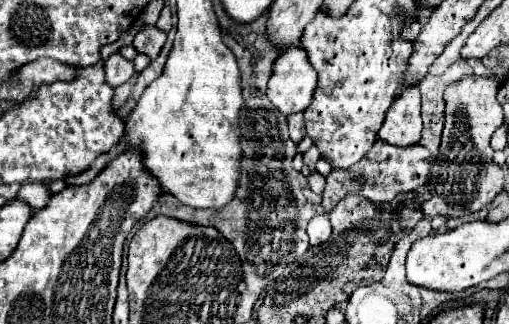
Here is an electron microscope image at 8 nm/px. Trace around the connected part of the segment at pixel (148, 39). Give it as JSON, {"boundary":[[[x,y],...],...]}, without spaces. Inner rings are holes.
{"boundary":[[[144,25],[140,29],[140,33],[134,37],[134,43],[132,45],[140,53],[146,53],[152,59],[156,59],[156,55],[160,53],[160,49],[162,49],[164,43],[166,43],[166,33],[162,29],[158,29],[156,25]]]}

